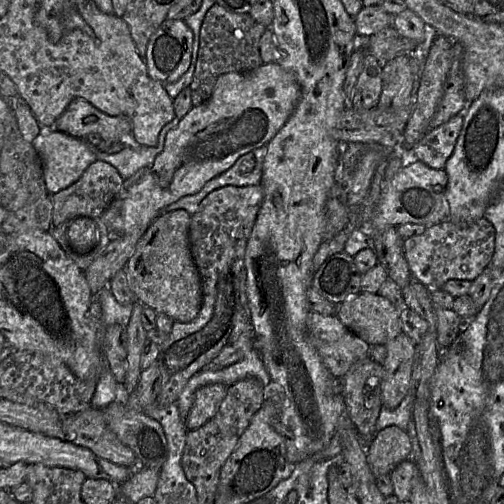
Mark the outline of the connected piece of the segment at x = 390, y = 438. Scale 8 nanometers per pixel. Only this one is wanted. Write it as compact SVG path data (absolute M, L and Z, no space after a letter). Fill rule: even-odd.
M389 425L375 434L367 445L367 460L372 473L379 477L390 474L412 454L411 438L407 430Z

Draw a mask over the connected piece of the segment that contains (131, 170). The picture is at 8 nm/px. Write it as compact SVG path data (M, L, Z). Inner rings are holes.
M175 116L161 129L158 136L158 143L155 146L145 146L137 143L132 136L129 136L123 143L126 147L117 153L104 153L91 143L85 140L88 148L95 154L97 160L108 162L116 168L123 180L131 177L143 167L151 167L156 156L163 150L167 133L175 128L179 119Z

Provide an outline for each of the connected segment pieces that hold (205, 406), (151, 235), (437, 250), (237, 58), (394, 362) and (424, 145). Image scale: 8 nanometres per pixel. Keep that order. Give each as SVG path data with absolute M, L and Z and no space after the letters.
M209 384L197 390L186 419L188 431L198 429L215 416L228 388L224 384Z
M177 209L155 218L137 242L125 269L137 301L174 321L193 321L202 305L201 278L190 251L191 215Z
M485 218L468 223L444 220L426 227L420 235L403 240L405 257L412 277L429 289L441 289L450 279L473 282L490 263L495 246L495 228Z
M217 3L207 11L200 29L198 59L190 84L192 106L200 105L210 98L220 75L251 71L263 64L259 43L266 29L250 13L233 13Z
M404 332L385 345L387 350L383 364L381 391L382 406L396 408L404 397L411 392L412 364L416 344Z
M457 114L436 128L431 128L409 150L408 160L416 159L433 169L444 169L453 153L463 125L463 115Z

